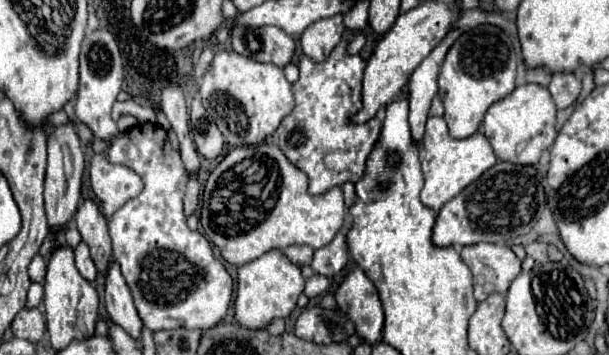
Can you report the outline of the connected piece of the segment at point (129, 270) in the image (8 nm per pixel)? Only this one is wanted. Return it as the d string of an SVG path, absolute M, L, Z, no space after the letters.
M153 123L135 125L129 131L111 139L111 149L105 153L109 161L121 163L133 169L145 183L145 189L139 197L129 199L123 207L119 207L109 217L109 235L113 241L113 257L119 261L123 277L133 293L135 307L143 325L151 331L161 329L211 329L221 323L227 315L231 295L233 295L233 279L217 261L211 243L199 231L191 231L183 213L183 193L187 187L187 171L179 157L179 153L171 147L167 139L167 131Z

